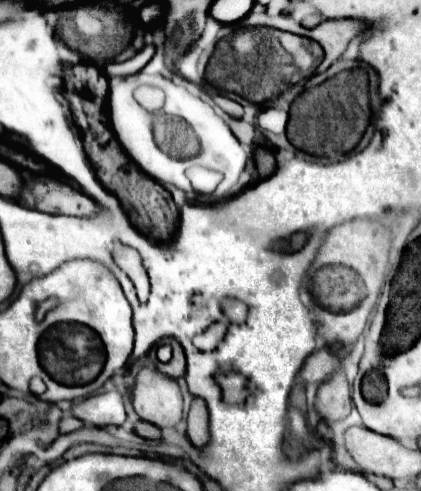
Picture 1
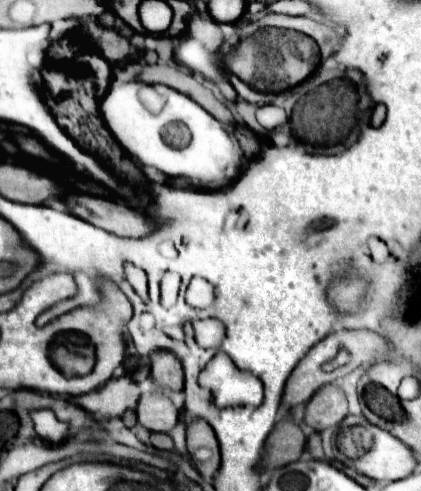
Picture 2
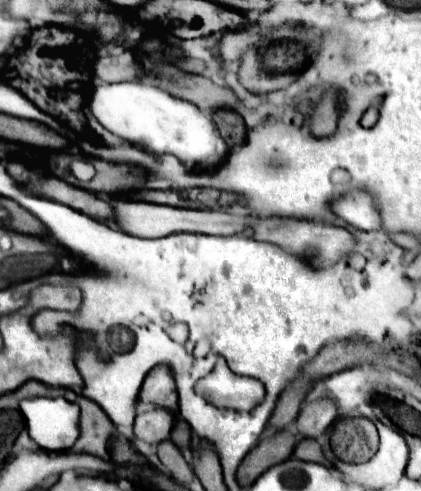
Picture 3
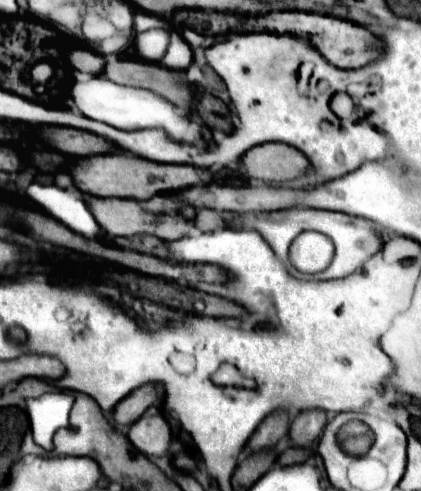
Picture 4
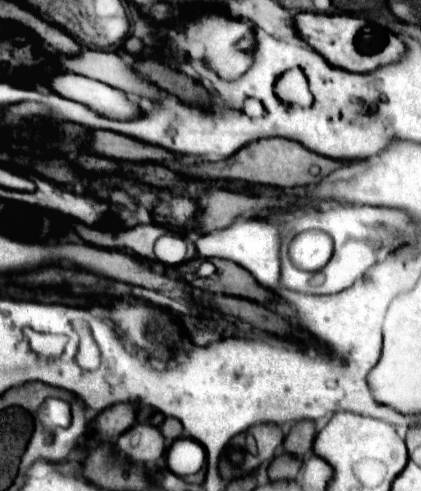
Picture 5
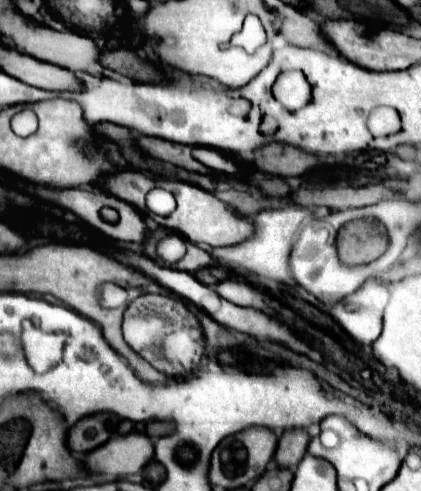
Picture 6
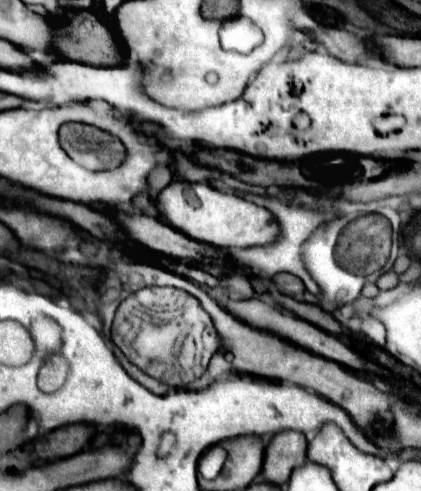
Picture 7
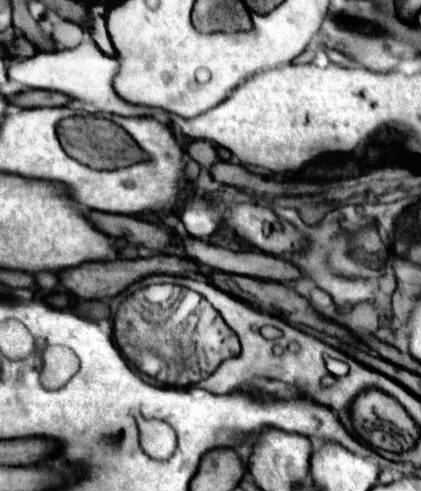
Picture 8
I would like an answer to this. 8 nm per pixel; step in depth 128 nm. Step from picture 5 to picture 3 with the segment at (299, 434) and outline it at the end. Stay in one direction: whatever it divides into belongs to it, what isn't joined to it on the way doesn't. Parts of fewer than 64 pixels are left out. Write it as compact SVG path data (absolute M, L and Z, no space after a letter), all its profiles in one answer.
M318 398L314 402L308 402L302 406L296 426L298 432L306 438L316 438L328 430L328 426L336 420L338 406L332 398Z

